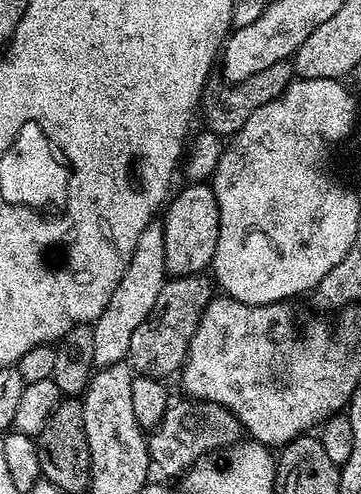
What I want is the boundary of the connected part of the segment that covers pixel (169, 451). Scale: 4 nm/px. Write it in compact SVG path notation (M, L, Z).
M188 396L182 402L170 401L157 427L148 435L149 460L165 474L184 475L206 454L232 446L242 437L241 421L227 408L214 402L198 402Z

